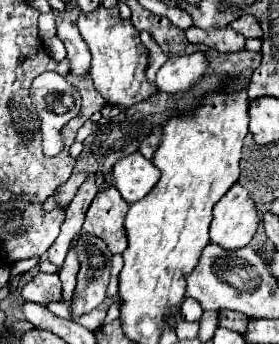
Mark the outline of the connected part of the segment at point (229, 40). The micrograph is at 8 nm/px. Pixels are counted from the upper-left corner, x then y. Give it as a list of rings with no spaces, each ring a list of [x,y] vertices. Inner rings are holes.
[[[193,25],[193,27],[185,29],[185,35],[187,35],[189,43],[201,43],[201,45],[217,49],[221,53],[235,53],[235,51],[245,49],[245,37],[231,31],[231,27],[205,31],[205,29],[199,29]]]

